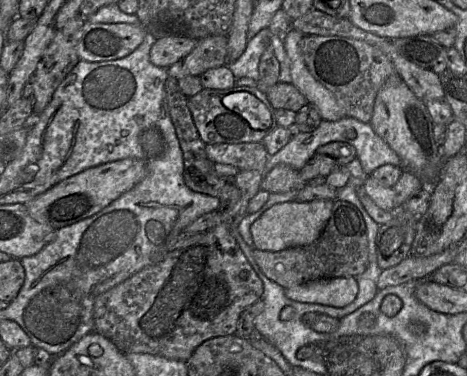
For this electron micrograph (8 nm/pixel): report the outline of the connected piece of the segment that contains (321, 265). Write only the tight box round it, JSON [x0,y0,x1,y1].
[252,200,369,289]

